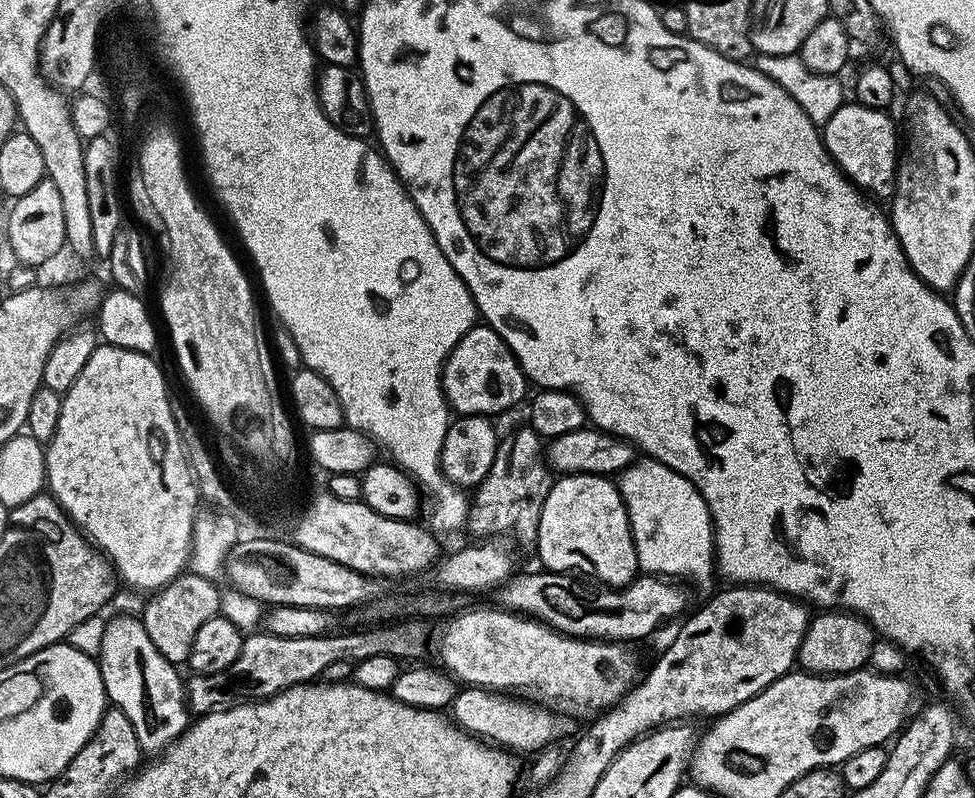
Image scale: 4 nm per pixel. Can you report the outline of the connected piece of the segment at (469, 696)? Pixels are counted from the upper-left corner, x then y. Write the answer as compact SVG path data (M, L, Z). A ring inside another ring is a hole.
M468 686L460 691L464 692L458 693L457 696L455 693L450 700L451 719L469 736L491 742L513 753L539 753L543 749L540 748L543 744L556 739L568 728L569 717L567 715L557 714L544 706L537 706L535 703L525 702L523 699L513 698L511 695L501 694L499 691L487 688Z

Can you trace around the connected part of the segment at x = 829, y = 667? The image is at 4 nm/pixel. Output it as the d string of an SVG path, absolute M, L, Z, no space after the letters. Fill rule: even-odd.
M824 610L813 615L808 621L808 629L802 638L798 664L805 672L822 676L836 676L839 672L855 672L868 664L878 634L872 625L855 612Z

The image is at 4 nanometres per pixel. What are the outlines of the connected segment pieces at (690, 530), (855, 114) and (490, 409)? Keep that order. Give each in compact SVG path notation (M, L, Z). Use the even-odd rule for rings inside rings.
M641 462L633 463L630 469L630 475L632 475L632 488L626 488L626 486L620 488L620 497L624 499L624 505L628 511L628 525L632 527L632 541L634 542L634 550L636 555L634 557L635 563L640 563L645 573L655 574L665 578L681 578L680 576L692 576L699 568L704 568L713 563L714 560L714 533L712 530L712 515L710 510L706 506L706 502L702 498L702 494L697 488L692 485L692 481L687 480L682 474L678 474L674 470L665 468L663 464L659 462L644 462L648 464L640 464Z
M844 102L829 120L822 124L824 149L832 156L840 171L869 197L891 197L896 191L896 165L898 163L898 144L896 148L896 124L888 117L889 113L882 108L862 106L855 102Z
M483 322L473 326L458 346L454 346L440 375L440 389L448 399L449 409L462 416L496 418L511 412L524 395L529 395L528 388L530 381L514 358L510 346L506 346L500 335Z

